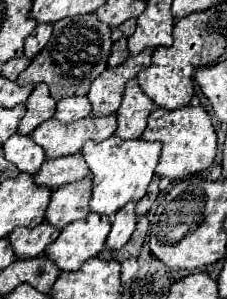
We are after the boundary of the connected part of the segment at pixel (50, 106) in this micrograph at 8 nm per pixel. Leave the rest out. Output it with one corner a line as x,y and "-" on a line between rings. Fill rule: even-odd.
39,83
33,89
25,107
27,107
27,113
21,119
17,131
23,135
29,135
37,125
41,125
43,121
47,121
55,115
55,99
49,95
49,89
45,83

